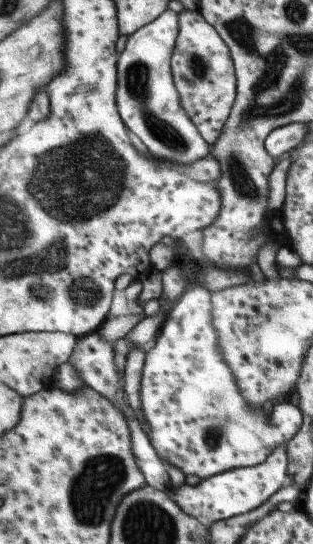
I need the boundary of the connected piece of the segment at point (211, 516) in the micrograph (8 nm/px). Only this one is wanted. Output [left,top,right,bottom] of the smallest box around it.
[172,444,288,527]

